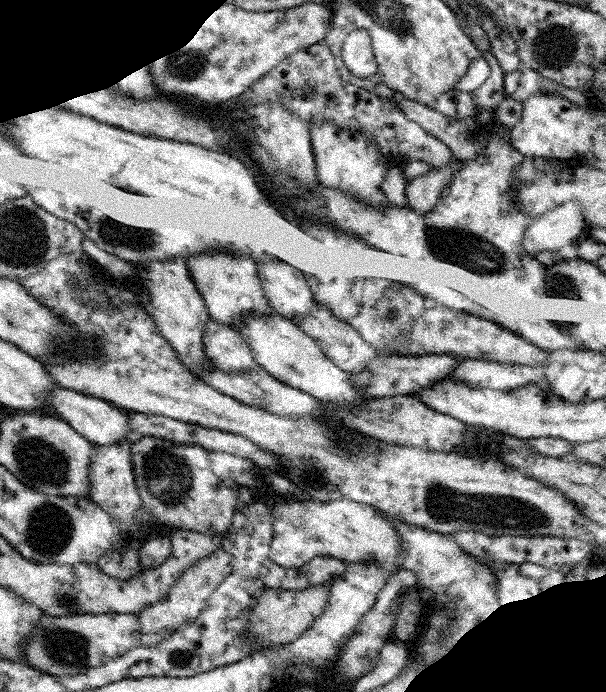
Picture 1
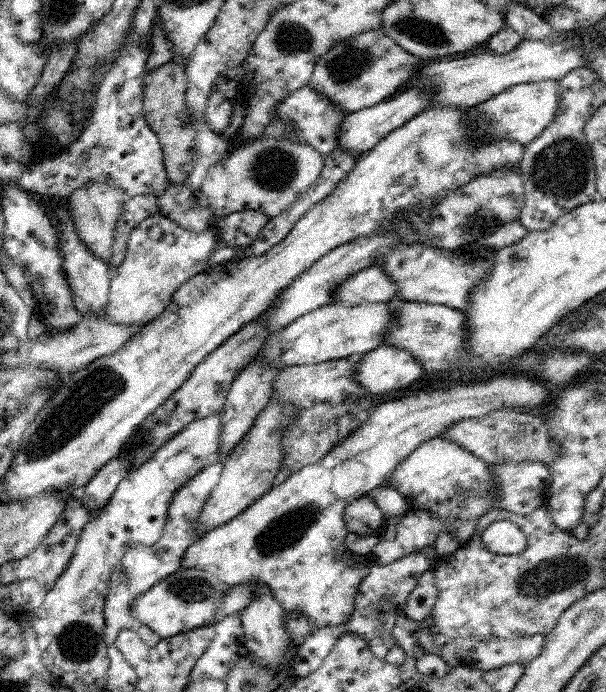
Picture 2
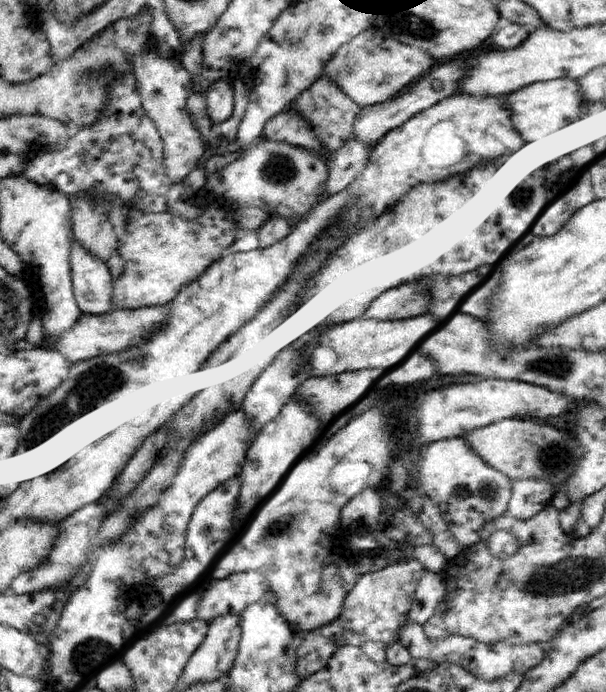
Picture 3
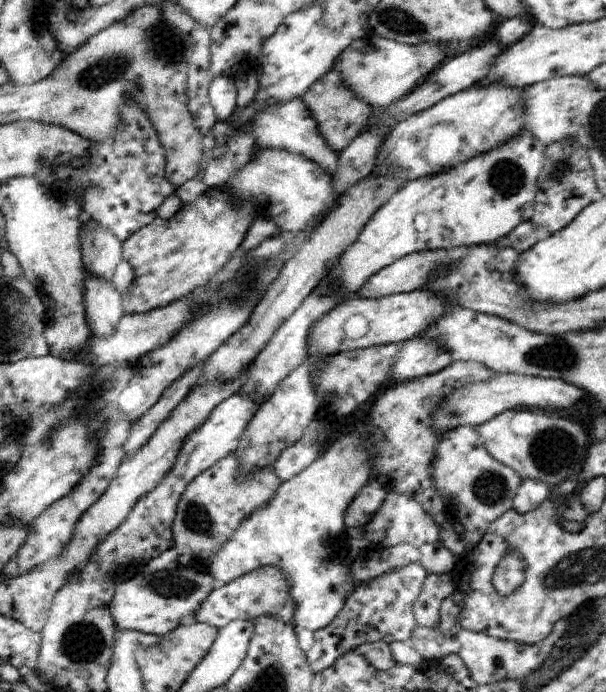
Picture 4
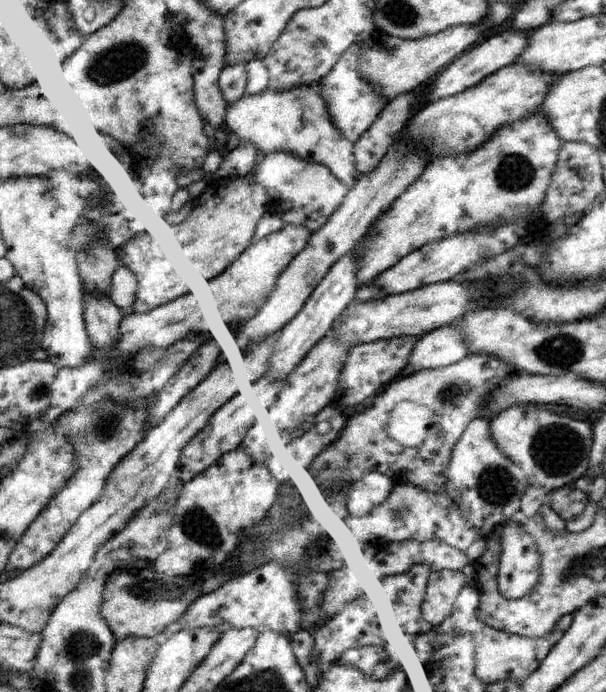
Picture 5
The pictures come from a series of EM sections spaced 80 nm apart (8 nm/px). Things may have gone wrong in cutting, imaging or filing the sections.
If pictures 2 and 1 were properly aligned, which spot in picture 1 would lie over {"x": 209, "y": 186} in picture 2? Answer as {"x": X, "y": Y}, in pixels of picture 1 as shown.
{"x": 217, "y": 522}

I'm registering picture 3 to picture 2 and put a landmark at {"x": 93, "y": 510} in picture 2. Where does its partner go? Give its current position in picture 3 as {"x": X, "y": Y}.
{"x": 104, "y": 525}

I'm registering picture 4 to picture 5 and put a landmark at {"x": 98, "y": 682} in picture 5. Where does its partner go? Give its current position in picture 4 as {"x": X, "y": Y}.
{"x": 102, "y": 679}

